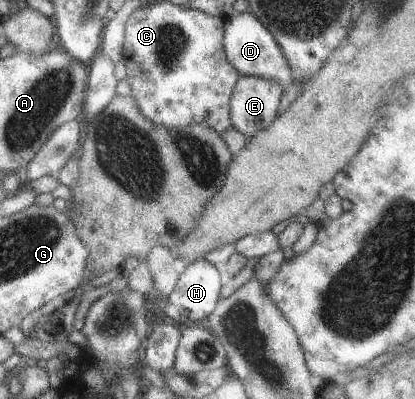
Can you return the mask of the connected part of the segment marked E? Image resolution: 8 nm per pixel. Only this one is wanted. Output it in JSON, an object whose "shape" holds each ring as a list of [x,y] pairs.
{"shape":[[[240,76],[230,97],[233,127],[248,138],[269,127],[277,117],[277,107],[286,87],[257,76]]]}

